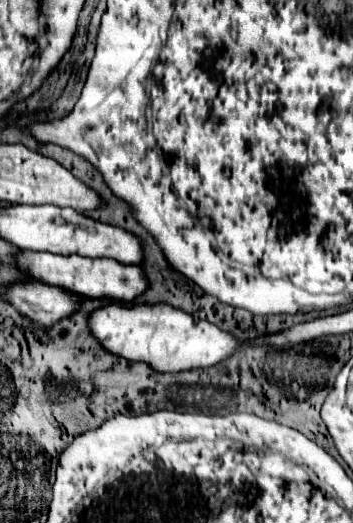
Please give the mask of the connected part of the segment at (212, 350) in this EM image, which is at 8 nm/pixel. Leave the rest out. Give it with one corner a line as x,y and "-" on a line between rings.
161,303
133,307
109,305
105,309
95,311
89,319
89,325
97,341
107,351
131,361
149,363
153,369
161,373
177,373
185,369
217,365
219,361
227,359
237,347
233,335
221,331
219,327
207,321
193,319
193,315
181,309

